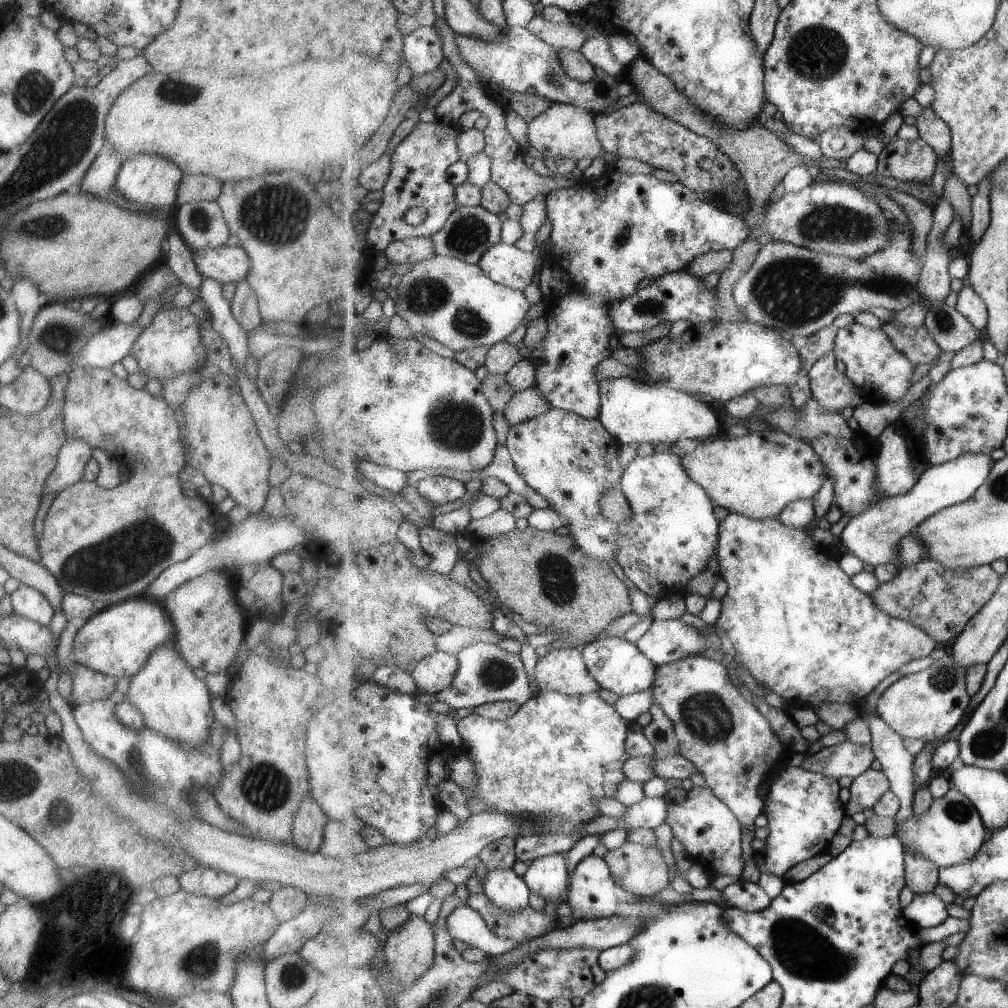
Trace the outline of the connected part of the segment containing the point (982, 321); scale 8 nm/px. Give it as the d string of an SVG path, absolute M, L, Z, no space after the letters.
M967 282L957 295L956 309L981 332L985 332L990 319L986 300Z

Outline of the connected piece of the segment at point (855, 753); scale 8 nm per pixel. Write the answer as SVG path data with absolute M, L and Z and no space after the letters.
M846 740L832 747L822 747L815 754L808 755L802 761L801 767L835 778L850 776L854 779L869 770L875 759L877 758L871 746Z

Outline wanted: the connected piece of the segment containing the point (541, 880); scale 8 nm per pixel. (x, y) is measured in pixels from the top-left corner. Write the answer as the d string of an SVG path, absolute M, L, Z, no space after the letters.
M552 853L528 866L524 880L532 892L545 898L561 898L570 888L565 853Z

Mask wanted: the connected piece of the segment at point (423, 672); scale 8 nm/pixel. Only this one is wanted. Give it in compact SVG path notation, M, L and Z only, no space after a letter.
M437 651L421 659L412 675L418 684L419 692L436 696L453 684L459 667L457 655Z

